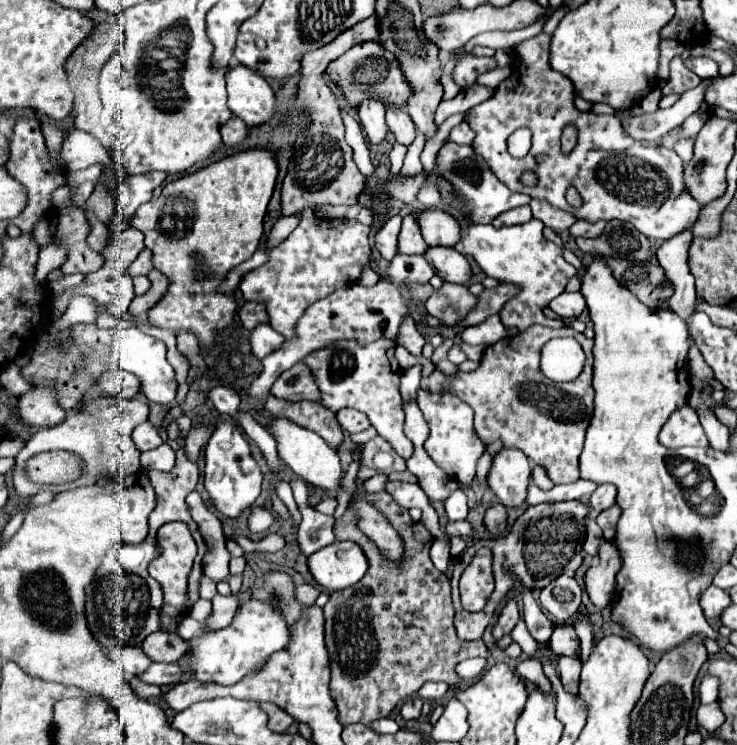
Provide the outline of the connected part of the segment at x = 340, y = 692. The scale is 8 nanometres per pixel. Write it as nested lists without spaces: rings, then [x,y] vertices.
[[[366,493],[366,495],[364,495],[364,501],[370,501],[378,511],[382,511],[384,517],[388,517],[390,525],[394,525],[396,533],[402,537],[402,541],[404,541],[404,545],[406,545],[406,557],[402,559],[402,565],[394,565],[394,561],[386,561],[386,557],[382,557],[382,553],[378,553],[378,547],[370,541],[370,537],[366,537],[366,535],[358,529],[358,515],[354,513],[352,503],[350,503],[350,507],[346,509],[346,513],[344,513],[340,519],[336,519],[336,525],[334,525],[336,539],[338,539],[338,541],[354,541],[354,543],[358,543],[358,545],[364,549],[364,553],[366,553],[366,557],[368,557],[368,561],[370,561],[370,569],[368,569],[368,573],[364,575],[362,581],[358,581],[358,583],[352,585],[350,589],[332,591],[332,593],[330,593],[330,601],[324,605],[326,649],[328,649],[328,657],[330,657],[330,671],[332,671],[332,677],[330,677],[330,693],[332,693],[332,699],[336,701],[338,721],[340,721],[342,725],[352,725],[352,723],[370,725],[370,723],[376,721],[376,719],[388,717],[388,715],[392,713],[392,709],[394,709],[402,699],[418,693],[418,689],[420,689],[426,681],[444,681],[444,683],[448,683],[448,685],[458,685],[458,683],[460,683],[460,677],[458,677],[458,673],[456,673],[456,665],[458,665],[460,661],[470,659],[470,657],[488,657],[488,647],[486,647],[486,643],[484,643],[482,639],[478,639],[478,641],[460,641],[460,639],[456,637],[456,631],[454,631],[454,625],[452,625],[452,621],[454,621],[454,607],[452,607],[452,597],[450,597],[450,581],[448,581],[448,577],[446,577],[444,573],[440,573],[440,571],[432,565],[430,555],[428,555],[430,545],[428,545],[428,547],[414,547],[414,545],[410,545],[410,543],[406,541],[406,539],[428,539],[426,533],[422,533],[422,537],[416,537],[416,535],[412,533],[412,527],[424,527],[424,525],[422,525],[422,523],[414,523],[414,521],[410,519],[408,511],[406,511],[404,507],[400,507],[388,493]]]

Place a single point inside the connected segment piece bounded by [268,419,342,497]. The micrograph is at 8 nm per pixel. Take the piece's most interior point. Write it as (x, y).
(306, 453)

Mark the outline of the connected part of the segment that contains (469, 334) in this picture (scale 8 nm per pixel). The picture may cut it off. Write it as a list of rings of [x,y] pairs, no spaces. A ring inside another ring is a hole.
[[[488,317],[484,323],[468,327],[462,333],[462,341],[470,343],[470,345],[494,345],[496,341],[506,337],[506,327],[502,325],[500,317]]]

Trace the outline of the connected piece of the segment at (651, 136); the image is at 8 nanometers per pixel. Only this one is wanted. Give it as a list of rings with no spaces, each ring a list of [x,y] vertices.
[[[702,81],[696,89],[690,89],[680,95],[680,99],[668,107],[668,109],[658,109],[652,113],[638,115],[630,121],[624,119],[624,127],[630,137],[634,139],[646,139],[646,141],[658,141],[662,135],[666,135],[670,129],[680,125],[688,115],[698,111],[698,105],[704,99],[704,89],[706,81]]]

